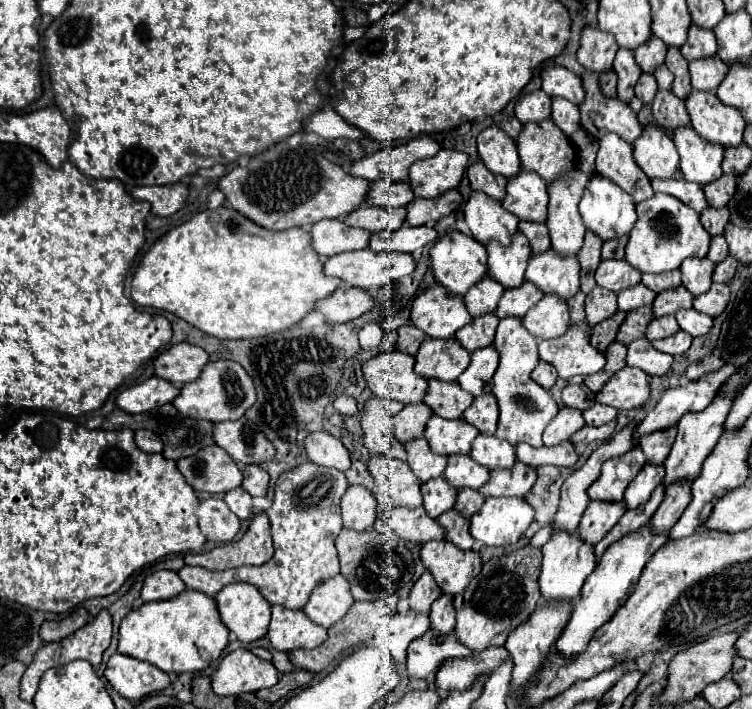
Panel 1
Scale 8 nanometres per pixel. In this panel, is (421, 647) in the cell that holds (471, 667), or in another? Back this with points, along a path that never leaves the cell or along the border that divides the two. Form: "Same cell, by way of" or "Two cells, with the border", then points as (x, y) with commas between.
Two cells, with the border (433, 684), (435, 681), (436, 674), (440, 671), (440, 666), (444, 665), (444, 662), (453, 659), (466, 659), (469, 658), (473, 653)

